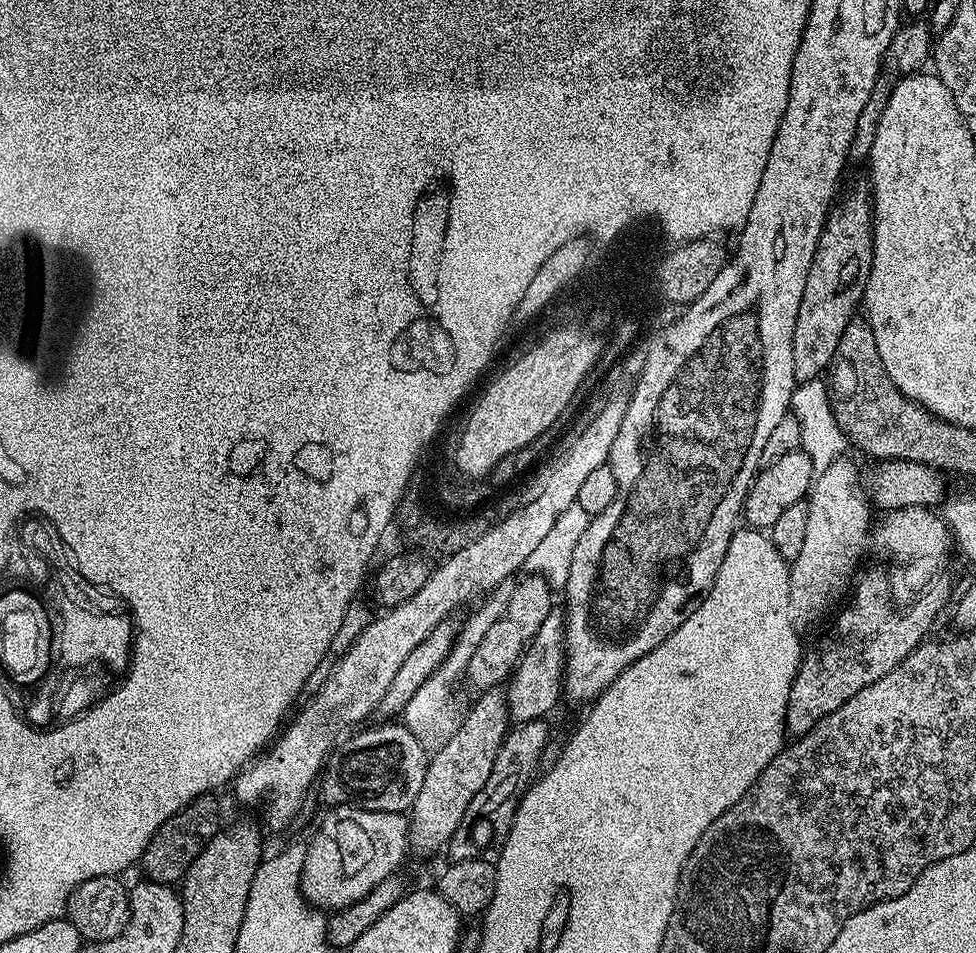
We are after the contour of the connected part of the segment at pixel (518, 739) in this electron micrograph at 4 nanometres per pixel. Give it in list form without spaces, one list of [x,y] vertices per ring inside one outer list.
[[[547,719],[531,720],[525,724],[515,725],[505,736],[498,750],[498,758],[494,758],[494,770],[490,778],[486,778],[486,786],[482,786],[482,790],[474,794],[474,802],[470,802],[458,830],[454,830],[454,834],[448,840],[446,853],[448,852],[449,861],[471,860],[477,855],[476,844],[472,841],[472,831],[487,812],[496,812],[497,830],[500,834],[507,833],[516,816],[516,806],[520,803],[520,797],[528,791],[540,768],[542,750],[550,743],[548,723]]]

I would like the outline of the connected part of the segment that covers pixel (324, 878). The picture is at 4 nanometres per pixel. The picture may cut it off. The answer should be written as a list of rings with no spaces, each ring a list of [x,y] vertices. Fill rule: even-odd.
[[[337,804],[324,816],[312,845],[307,845],[304,853],[304,873],[300,876],[300,890],[307,903],[321,910],[345,908],[370,894],[382,878],[393,875],[404,860],[404,852],[409,851],[408,822],[398,812],[375,812],[358,808],[354,804]]]

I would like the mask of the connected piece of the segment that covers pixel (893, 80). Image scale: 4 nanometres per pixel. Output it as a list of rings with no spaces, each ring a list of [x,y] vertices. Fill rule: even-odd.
[[[920,18],[913,19],[911,22],[901,23],[894,34],[894,38],[890,42],[890,46],[886,50],[884,61],[880,67],[880,76],[874,82],[874,90],[870,94],[866,106],[862,106],[862,114],[858,114],[858,126],[854,130],[854,138],[848,151],[849,157],[851,157],[853,161],[867,161],[869,157],[871,157],[872,147],[874,146],[874,140],[876,138],[876,124],[879,123],[882,118],[882,114],[886,110],[886,102],[890,98],[890,94],[893,90],[898,86],[898,82],[902,82],[908,76],[915,76],[921,70],[927,69],[924,67],[926,67],[927,64],[929,67],[933,56],[933,29]]]

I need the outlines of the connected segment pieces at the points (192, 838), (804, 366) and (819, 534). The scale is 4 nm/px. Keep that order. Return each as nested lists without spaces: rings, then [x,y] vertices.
[[[215,795],[200,796],[191,800],[182,810],[178,810],[150,838],[142,857],[144,872],[153,884],[179,885],[190,870],[190,862],[198,858],[201,850],[222,830],[220,824],[220,804]]]
[[[867,187],[850,189],[848,197],[845,200],[837,199],[829,211],[816,247],[814,262],[810,266],[810,274],[806,274],[806,290],[802,290],[802,302],[798,306],[798,318],[794,326],[794,378],[797,382],[819,380],[829,371],[838,350],[838,342],[861,307],[868,275],[872,269],[873,223],[874,205]]]
[[[840,457],[833,459],[832,463],[813,481],[813,487],[807,499],[806,539],[804,539],[802,551],[798,553],[798,558],[791,561],[788,569],[788,613],[793,626],[798,630],[804,630],[811,624],[818,623],[828,611],[831,613],[845,599],[857,575],[856,567],[864,556],[864,547],[869,547],[872,524],[868,510],[870,506],[866,500],[864,502],[858,492],[857,482],[858,470],[855,464]]]

